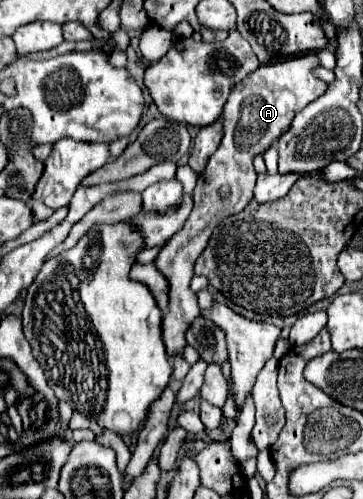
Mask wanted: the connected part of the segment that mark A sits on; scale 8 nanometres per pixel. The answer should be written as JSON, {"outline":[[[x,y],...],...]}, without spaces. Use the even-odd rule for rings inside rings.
{"outline":[[[308,53],[304,57],[294,57],[282,63],[260,65],[248,79],[236,85],[224,107],[224,139],[216,153],[210,157],[204,173],[198,177],[196,193],[194,193],[194,209],[186,221],[186,225],[176,233],[160,251],[156,259],[158,271],[162,271],[170,281],[170,311],[164,315],[162,335],[166,343],[166,351],[170,361],[182,353],[186,347],[186,331],[192,321],[200,315],[198,299],[194,291],[190,291],[190,279],[194,275],[194,261],[206,249],[212,231],[218,223],[230,215],[240,213],[254,197],[256,171],[254,171],[254,155],[262,155],[282,133],[288,131],[292,119],[300,109],[308,103],[316,101],[328,87],[324,81],[314,77],[312,69],[318,67],[320,61],[316,53]],[[228,185],[230,193],[222,199],[220,187]]]}

